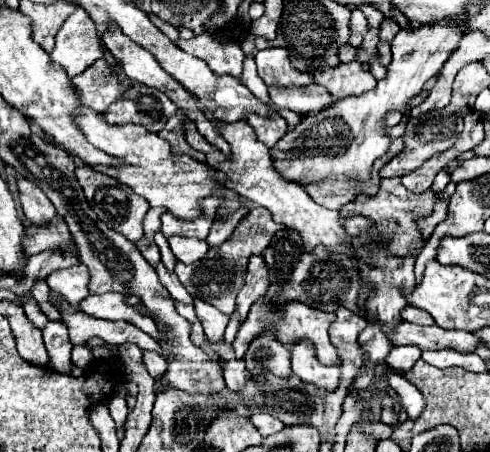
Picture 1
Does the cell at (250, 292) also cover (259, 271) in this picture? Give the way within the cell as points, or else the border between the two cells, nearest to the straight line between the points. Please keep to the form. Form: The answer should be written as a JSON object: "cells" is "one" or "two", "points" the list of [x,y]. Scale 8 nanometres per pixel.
{"cells":"one","points":[[250,289]]}

